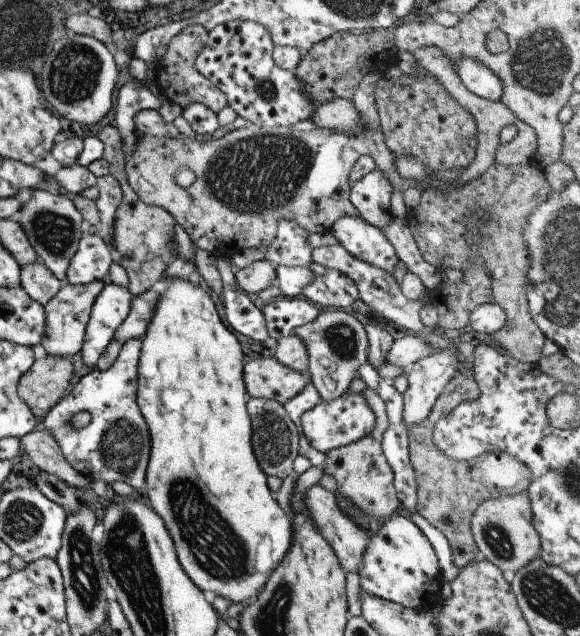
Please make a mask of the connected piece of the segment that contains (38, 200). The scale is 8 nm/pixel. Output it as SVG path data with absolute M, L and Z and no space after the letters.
M36 188L30 200L22 205L22 208L11 216L12 220L18 221L25 233L29 236L30 244L38 253L38 261L42 261L64 285L70 259L75 255L81 237L83 216L75 207L72 196L51 194L45 188Z

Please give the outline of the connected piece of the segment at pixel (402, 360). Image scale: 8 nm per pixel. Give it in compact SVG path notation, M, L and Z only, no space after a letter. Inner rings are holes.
M407 334L405 337L394 340L386 363L410 368L416 361L433 355L436 350L420 335Z

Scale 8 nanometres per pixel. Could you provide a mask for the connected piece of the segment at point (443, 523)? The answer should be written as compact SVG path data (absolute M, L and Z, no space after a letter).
M457 374L440 393L428 418L419 425L407 429L409 457L418 485L417 511L448 539L454 564L459 569L476 562L481 557L469 524L480 504L504 494L526 493L533 479L528 467L517 463L517 458L508 453L484 453L469 461L455 461L444 456L436 448L433 441L434 425L442 417L448 416L460 403L475 401L479 394L479 386L472 374L468 376Z

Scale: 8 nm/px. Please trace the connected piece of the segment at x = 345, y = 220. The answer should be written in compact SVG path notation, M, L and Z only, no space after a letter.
M342 217L333 224L330 232L353 257L393 276L399 258L380 229L356 217Z

